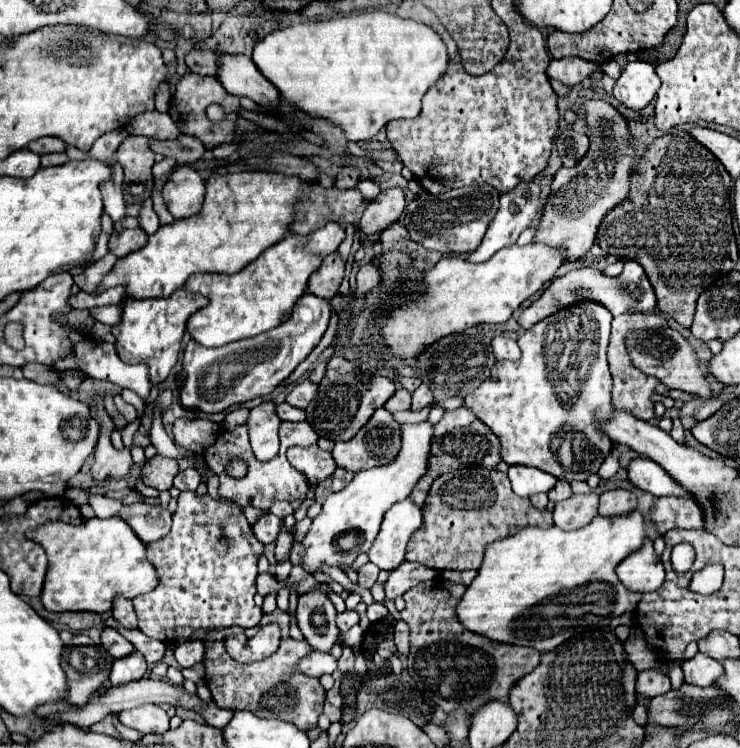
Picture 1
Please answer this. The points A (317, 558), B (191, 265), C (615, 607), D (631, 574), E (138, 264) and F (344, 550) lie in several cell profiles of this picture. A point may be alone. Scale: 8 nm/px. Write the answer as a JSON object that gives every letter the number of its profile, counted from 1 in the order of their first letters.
{"A":1,"B":2,"C":3,"D":4,"E":2,"F":1}

